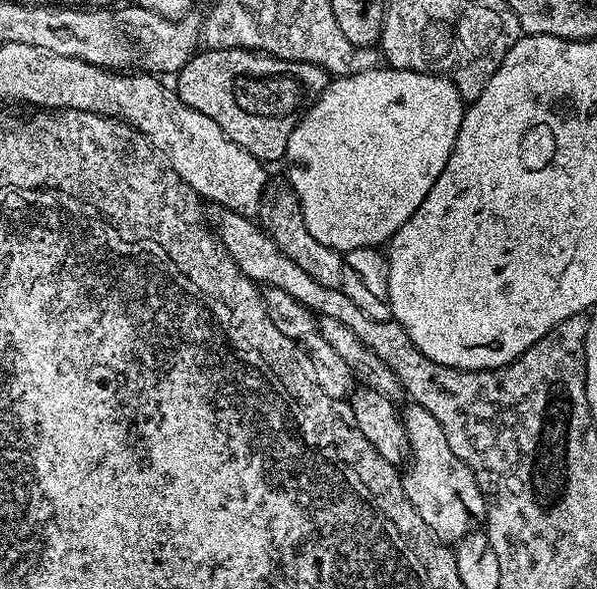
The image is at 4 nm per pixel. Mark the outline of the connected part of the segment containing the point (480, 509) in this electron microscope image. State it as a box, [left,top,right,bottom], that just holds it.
[401,405,487,544]

